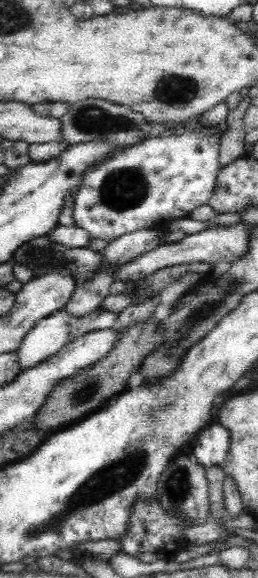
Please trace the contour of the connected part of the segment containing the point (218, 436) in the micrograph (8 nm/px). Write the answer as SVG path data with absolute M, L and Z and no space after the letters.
M210 425L200 430L196 437L192 457L206 469L221 465L231 446L230 432L223 425Z

